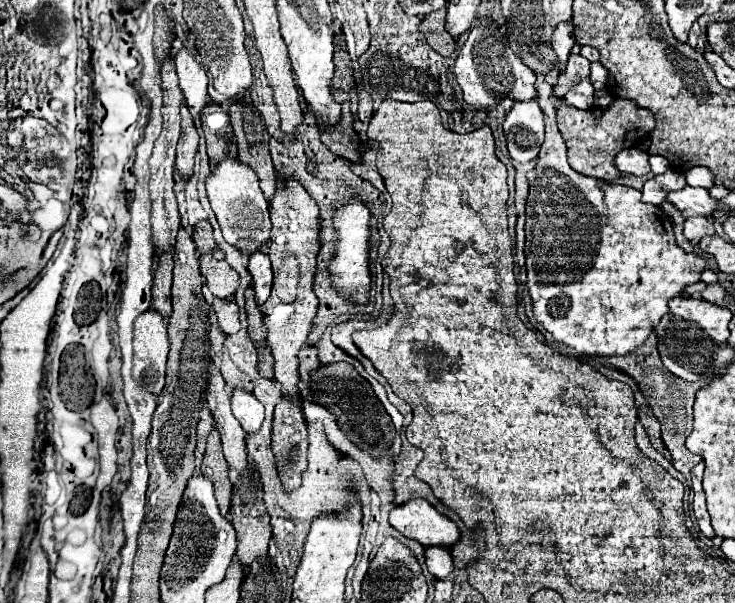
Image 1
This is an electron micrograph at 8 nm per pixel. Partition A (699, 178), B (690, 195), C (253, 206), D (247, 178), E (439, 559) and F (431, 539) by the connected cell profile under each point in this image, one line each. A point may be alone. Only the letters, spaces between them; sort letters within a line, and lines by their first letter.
A
B
C D
E
F

